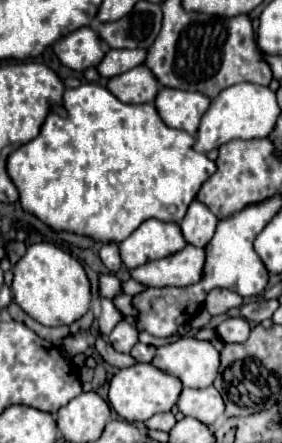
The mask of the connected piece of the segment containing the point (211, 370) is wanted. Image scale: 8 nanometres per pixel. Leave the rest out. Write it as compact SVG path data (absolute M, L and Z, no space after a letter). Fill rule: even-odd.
M184 336L174 344L166 344L166 346L158 348L156 356L152 360L152 366L156 366L158 370L162 370L170 376L176 376L188 388L208 388L218 374L220 356L218 356L218 350L210 342L196 340L192 336Z

